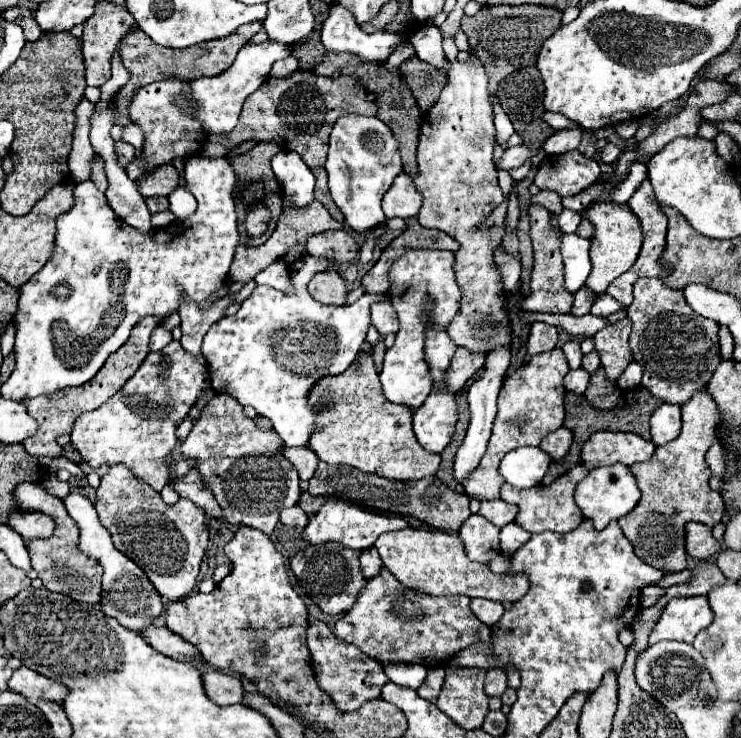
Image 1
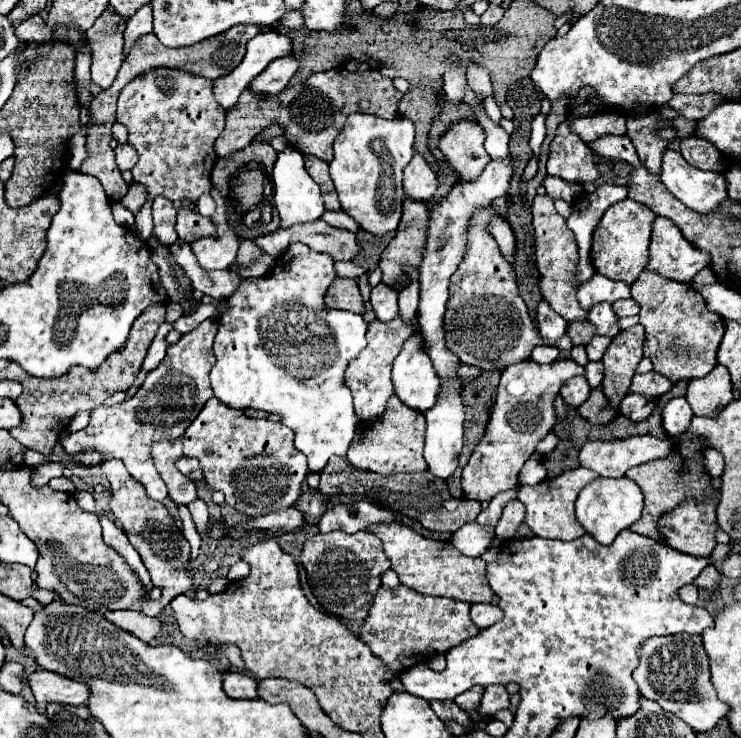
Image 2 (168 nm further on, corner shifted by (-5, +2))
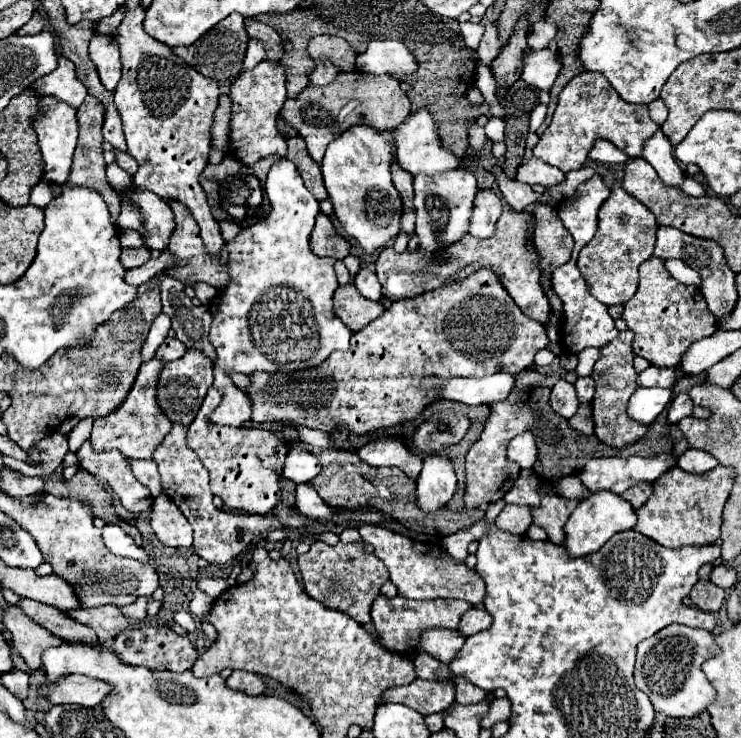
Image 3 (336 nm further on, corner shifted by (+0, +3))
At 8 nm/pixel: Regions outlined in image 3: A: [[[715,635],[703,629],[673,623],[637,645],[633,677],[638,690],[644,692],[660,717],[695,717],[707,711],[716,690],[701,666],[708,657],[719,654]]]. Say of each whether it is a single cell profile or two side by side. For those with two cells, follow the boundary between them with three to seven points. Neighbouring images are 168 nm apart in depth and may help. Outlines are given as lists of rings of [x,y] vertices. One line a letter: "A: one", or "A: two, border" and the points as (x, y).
A: one

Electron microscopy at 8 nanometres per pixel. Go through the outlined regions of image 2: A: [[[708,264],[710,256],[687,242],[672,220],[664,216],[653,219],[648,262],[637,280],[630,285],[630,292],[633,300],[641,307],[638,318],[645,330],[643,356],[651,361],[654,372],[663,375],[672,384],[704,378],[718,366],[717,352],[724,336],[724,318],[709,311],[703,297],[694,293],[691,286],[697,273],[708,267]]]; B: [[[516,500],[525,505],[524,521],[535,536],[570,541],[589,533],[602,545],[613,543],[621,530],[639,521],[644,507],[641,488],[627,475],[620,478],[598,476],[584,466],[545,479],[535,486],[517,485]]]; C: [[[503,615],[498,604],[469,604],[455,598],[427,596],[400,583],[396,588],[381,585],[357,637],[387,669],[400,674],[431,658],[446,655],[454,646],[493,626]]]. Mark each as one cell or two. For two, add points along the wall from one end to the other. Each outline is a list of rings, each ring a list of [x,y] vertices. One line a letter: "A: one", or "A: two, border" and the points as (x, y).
A: two, border (645, 269), (656, 271), (664, 277), (683, 281), (690, 285)
B: two, border (598, 477), (595, 477), (588, 483), (578, 493), (574, 501), (574, 514), (586, 532)
C: two, border (471, 604), (469, 608), (470, 619), (480, 629)

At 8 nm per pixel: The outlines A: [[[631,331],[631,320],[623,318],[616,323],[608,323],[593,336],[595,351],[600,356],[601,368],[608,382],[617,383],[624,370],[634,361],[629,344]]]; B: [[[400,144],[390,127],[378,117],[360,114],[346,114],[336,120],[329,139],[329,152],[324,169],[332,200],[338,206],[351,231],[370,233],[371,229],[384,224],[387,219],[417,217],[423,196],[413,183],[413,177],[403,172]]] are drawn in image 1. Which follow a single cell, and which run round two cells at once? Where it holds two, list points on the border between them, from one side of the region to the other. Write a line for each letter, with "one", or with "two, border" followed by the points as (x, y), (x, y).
A: one
B: two, border (402, 170), (391, 182), (382, 198), (381, 208), (387, 218)

